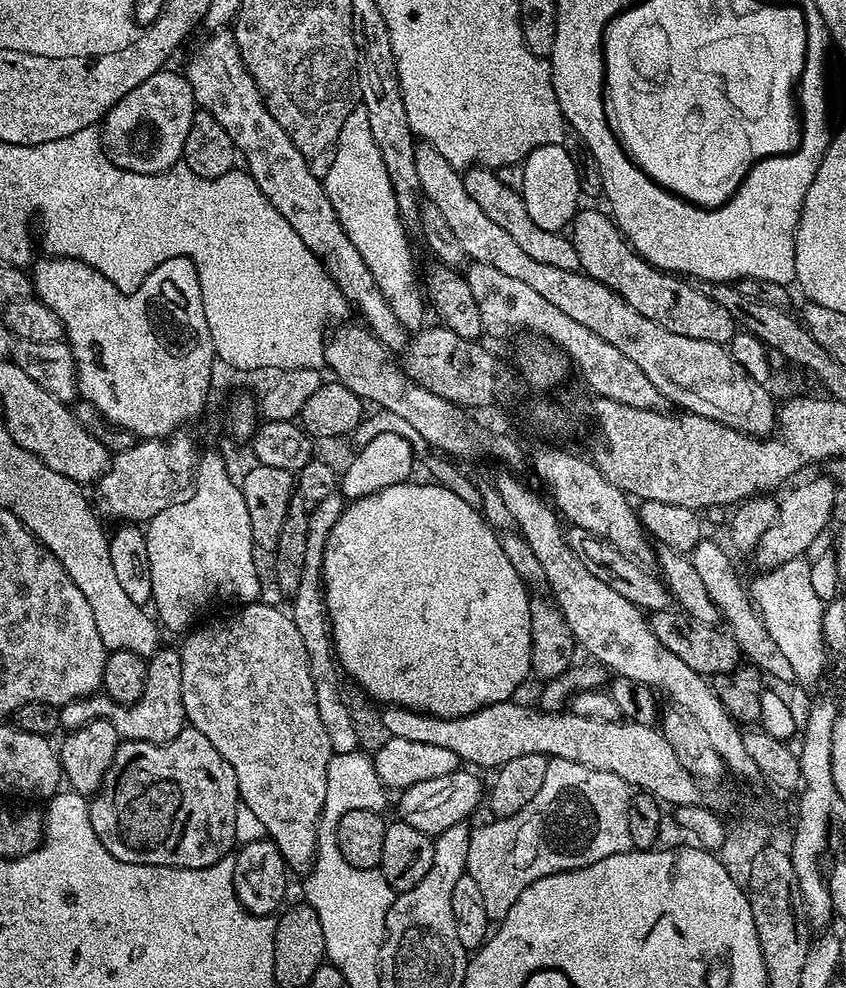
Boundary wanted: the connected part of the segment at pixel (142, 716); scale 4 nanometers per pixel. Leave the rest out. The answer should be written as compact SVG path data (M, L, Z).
M161 646L156 655L148 660L148 677L146 690L136 704L119 704L103 694L93 694L83 700L71 700L68 704L59 705L60 728L76 732L91 720L105 720L118 730L121 741L141 740L151 744L165 744L174 738L186 726L184 703L182 702L182 662L180 653L174 647Z

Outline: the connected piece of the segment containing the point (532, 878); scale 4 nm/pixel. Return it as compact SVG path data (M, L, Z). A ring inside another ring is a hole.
M549 759L546 778L536 797L527 806L518 810L518 814L492 818L489 819L489 824L471 829L466 872L474 878L474 882L478 882L478 890L482 890L486 914L490 918L505 916L522 894L522 890L526 890L543 876L568 872L572 868L584 868L602 858L633 851L630 825L626 823L632 794L633 789L614 772L591 768L574 760Z

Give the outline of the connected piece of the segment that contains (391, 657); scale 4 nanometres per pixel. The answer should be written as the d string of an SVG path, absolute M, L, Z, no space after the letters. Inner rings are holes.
M405 482L386 486L386 488L382 489L380 492L372 493L369 496L351 501L337 519L334 520L332 527L328 529L324 552L323 584L335 659L338 661L343 675L345 676L346 674L354 683L361 684L374 699L381 700L381 705L395 706L397 708L411 708L414 712L427 714L429 716L445 716L446 718L468 716L471 712L477 712L479 708L484 708L488 704L503 704L511 701L513 697L515 697L512 695L519 690L520 683L522 683L527 676L530 676L532 672L532 619L530 618L530 606L528 605L530 592L523 578L518 574L518 570L514 570L514 566L510 566L510 558L506 558L506 553L502 550L498 532L484 519L479 511L471 511L462 498L458 498L456 494L451 493L448 488L444 488L440 484L435 482L427 482L428 484L412 483L413 482Z

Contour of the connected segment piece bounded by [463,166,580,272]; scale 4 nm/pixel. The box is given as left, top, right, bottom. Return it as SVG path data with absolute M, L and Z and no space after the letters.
M483 166L469 167L463 173L466 194L470 194L470 198L474 198L474 202L478 202L478 206L482 206L482 210L486 210L486 214L494 218L494 222L498 222L498 226L502 226L502 230L506 230L506 234L510 234L510 238L514 238L514 242L522 246L522 250L526 250L526 254L538 258L538 262L546 262L546 266L558 266L562 270L571 272L577 271L580 263L571 239L567 235L557 234L549 228L542 227L532 217L519 191L513 185L511 188L510 185L503 184L496 176L499 175L493 169Z

